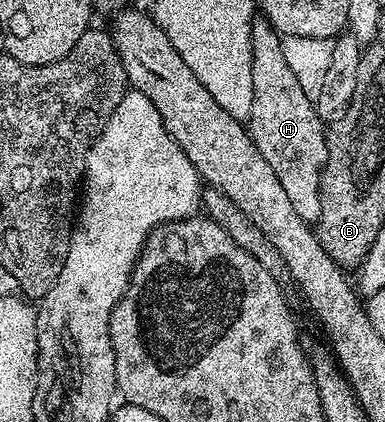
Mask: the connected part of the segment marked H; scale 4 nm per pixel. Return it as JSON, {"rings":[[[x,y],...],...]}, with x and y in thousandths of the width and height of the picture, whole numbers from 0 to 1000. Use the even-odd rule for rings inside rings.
{"rings":[[[688,45],[662,47],[649,62],[655,92],[655,206],[660,232],[644,270],[644,313],[665,339],[675,367],[696,377],[696,396],[727,424],[727,443],[748,460],[758,493],[779,519],[797,528],[823,526],[831,509],[831,434],[836,431],[836,398],[847,391],[847,306],[816,258],[813,237],[784,213],[758,159],[743,147],[738,97],[717,76],[709,59]]]}

